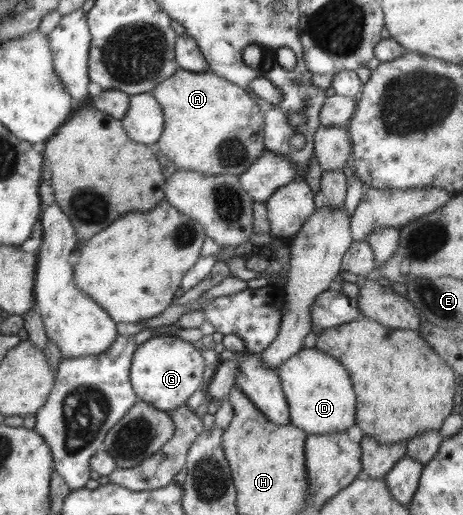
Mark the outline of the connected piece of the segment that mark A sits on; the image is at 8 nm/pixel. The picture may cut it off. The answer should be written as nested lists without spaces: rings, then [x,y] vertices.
[[[179,67],[150,93],[162,108],[165,122],[164,133],[156,145],[159,153],[168,157],[177,169],[239,176],[265,153],[265,122],[260,108],[247,90],[210,69],[194,73]]]

